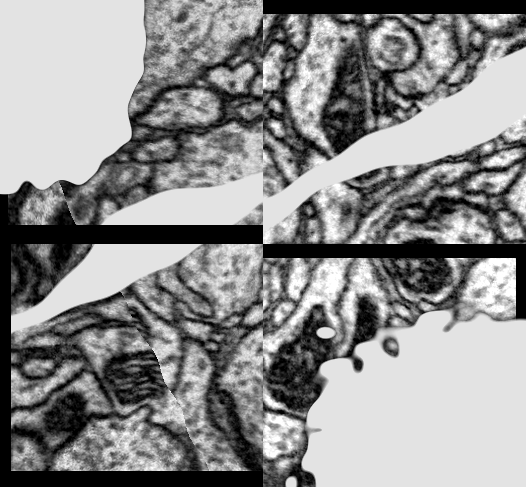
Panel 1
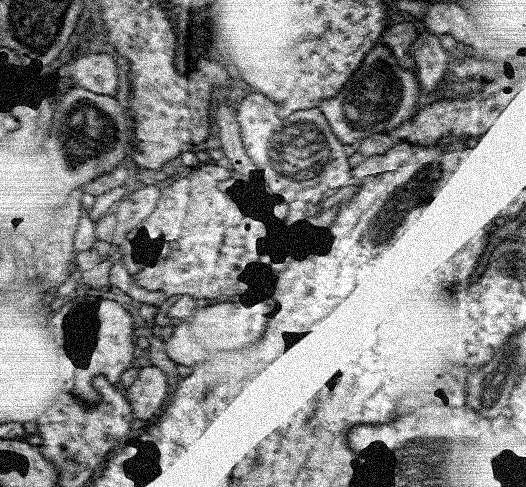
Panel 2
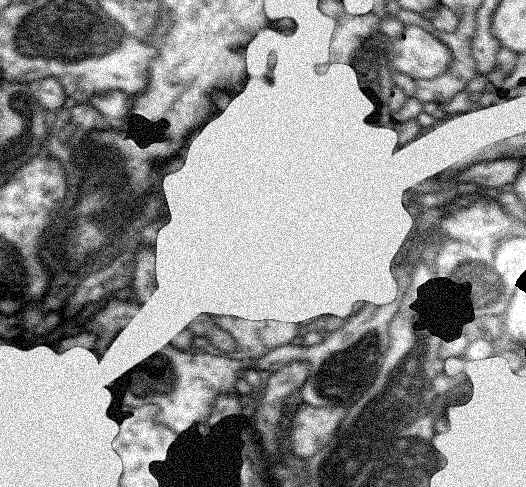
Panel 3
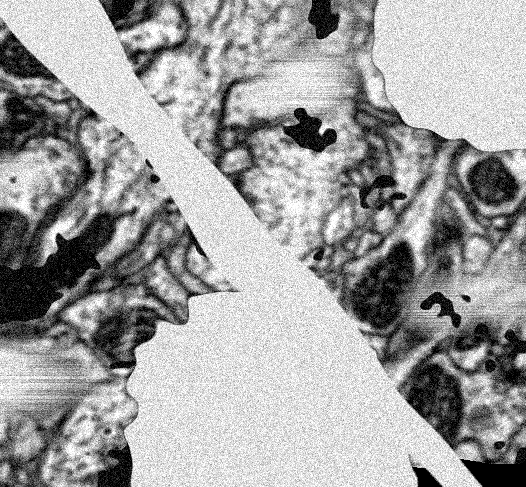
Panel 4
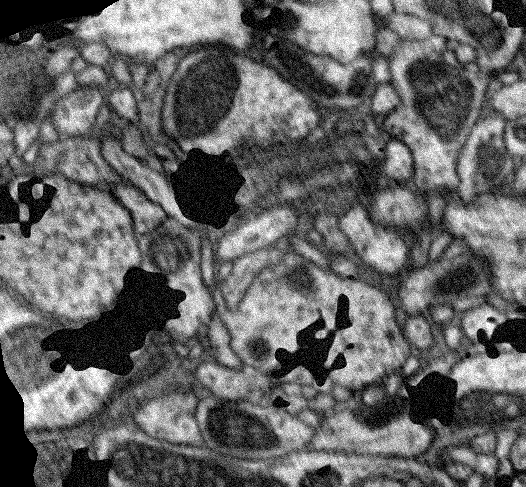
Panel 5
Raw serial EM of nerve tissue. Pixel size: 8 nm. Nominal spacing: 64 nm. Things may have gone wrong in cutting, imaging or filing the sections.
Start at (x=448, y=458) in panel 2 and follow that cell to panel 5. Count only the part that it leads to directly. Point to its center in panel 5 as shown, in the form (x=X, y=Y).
(x=438, y=107)

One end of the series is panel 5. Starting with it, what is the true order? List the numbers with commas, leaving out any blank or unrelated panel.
5, 3, 1, 4, 2

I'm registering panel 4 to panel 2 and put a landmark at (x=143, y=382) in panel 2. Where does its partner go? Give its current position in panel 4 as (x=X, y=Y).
(x=342, y=41)

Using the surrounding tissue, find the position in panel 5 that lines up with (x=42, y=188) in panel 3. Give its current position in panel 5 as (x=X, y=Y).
(x=294, y=114)

